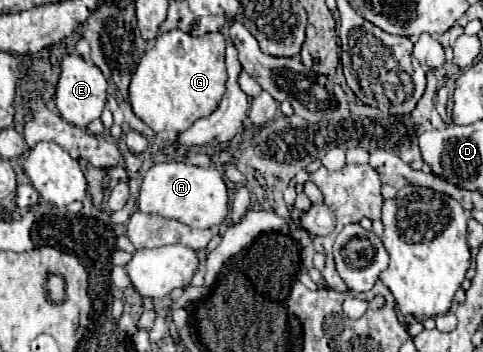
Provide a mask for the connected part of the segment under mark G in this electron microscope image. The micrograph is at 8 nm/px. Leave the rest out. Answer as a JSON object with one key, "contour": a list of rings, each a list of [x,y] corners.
{"contour":[[[181,29],[163,31],[137,65],[129,85],[129,101],[135,115],[155,133],[181,133],[217,109],[225,93],[225,79],[225,37],[219,31],[203,37],[191,37]]]}

